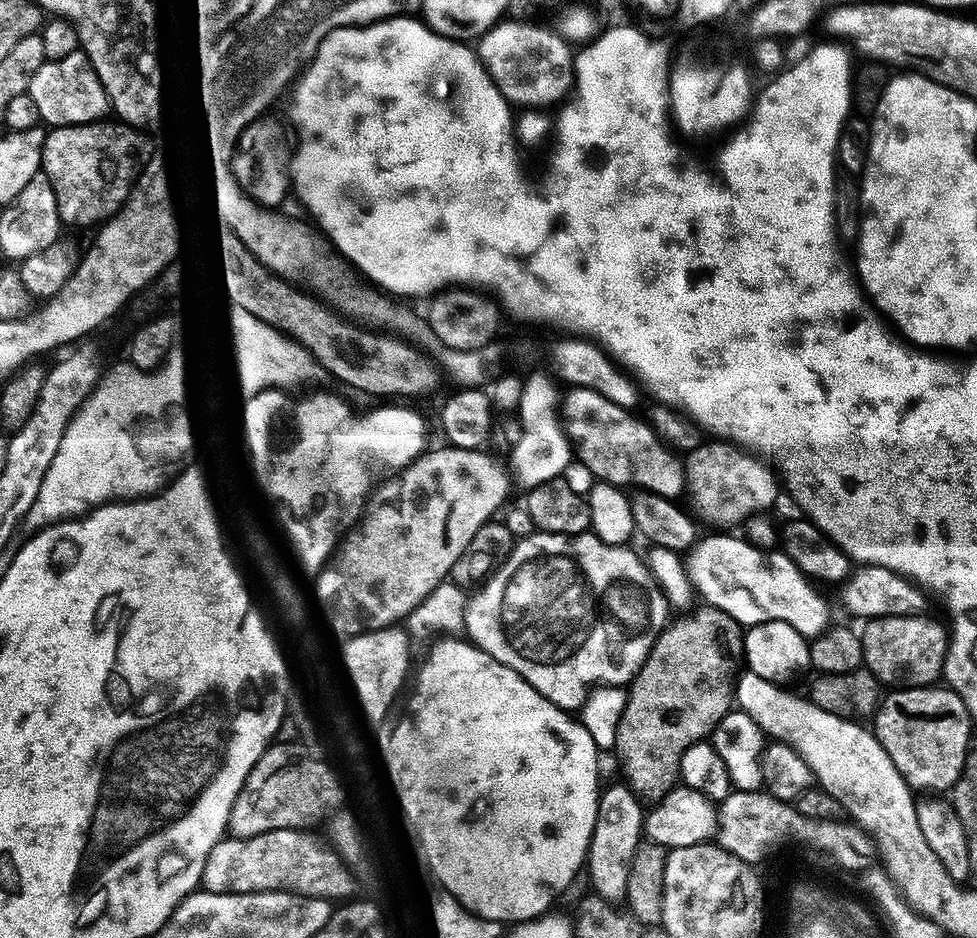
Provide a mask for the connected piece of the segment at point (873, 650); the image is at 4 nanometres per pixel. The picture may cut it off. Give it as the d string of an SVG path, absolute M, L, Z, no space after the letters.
M928 614L919 616L878 616L867 621L860 641L864 647L863 667L876 675L881 685L898 688L927 688L944 674L950 632Z

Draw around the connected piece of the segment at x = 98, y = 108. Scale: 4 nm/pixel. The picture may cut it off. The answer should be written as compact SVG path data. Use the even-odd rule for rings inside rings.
M80 50L61 55L61 60L45 59L28 79L28 97L34 104L56 116L57 123L87 124L107 117L110 103L102 82L97 78L91 63Z

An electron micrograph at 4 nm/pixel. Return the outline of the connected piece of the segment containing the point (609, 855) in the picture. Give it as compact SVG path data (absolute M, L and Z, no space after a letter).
M627 783L612 784L600 793L600 813L588 847L586 872L592 875L595 895L609 902L620 902L627 897L632 859L644 836L645 805Z

